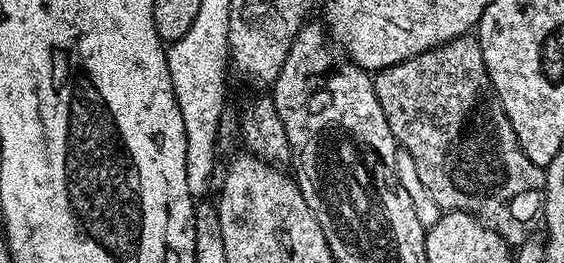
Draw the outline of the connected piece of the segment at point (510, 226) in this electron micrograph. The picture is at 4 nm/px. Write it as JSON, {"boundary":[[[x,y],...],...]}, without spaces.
{"boundary":[[[475,36],[455,37],[435,49],[427,49],[375,74],[378,103],[386,111],[386,123],[396,137],[397,146],[418,170],[420,189],[430,191],[432,201],[441,211],[470,213],[483,225],[488,225],[509,246],[518,247],[533,236],[532,220],[544,208],[544,174],[541,166],[530,163],[510,127],[510,119],[498,99]]]}

